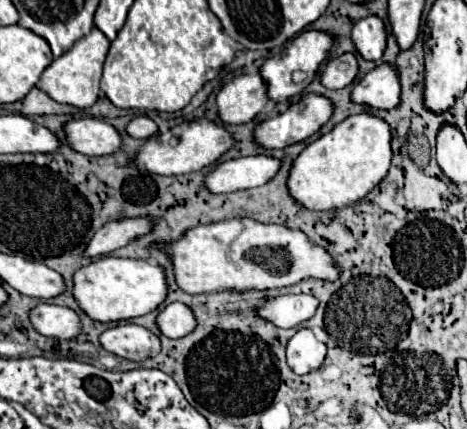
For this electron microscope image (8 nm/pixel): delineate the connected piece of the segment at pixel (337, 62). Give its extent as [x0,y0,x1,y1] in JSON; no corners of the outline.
[321,53,359,89]

